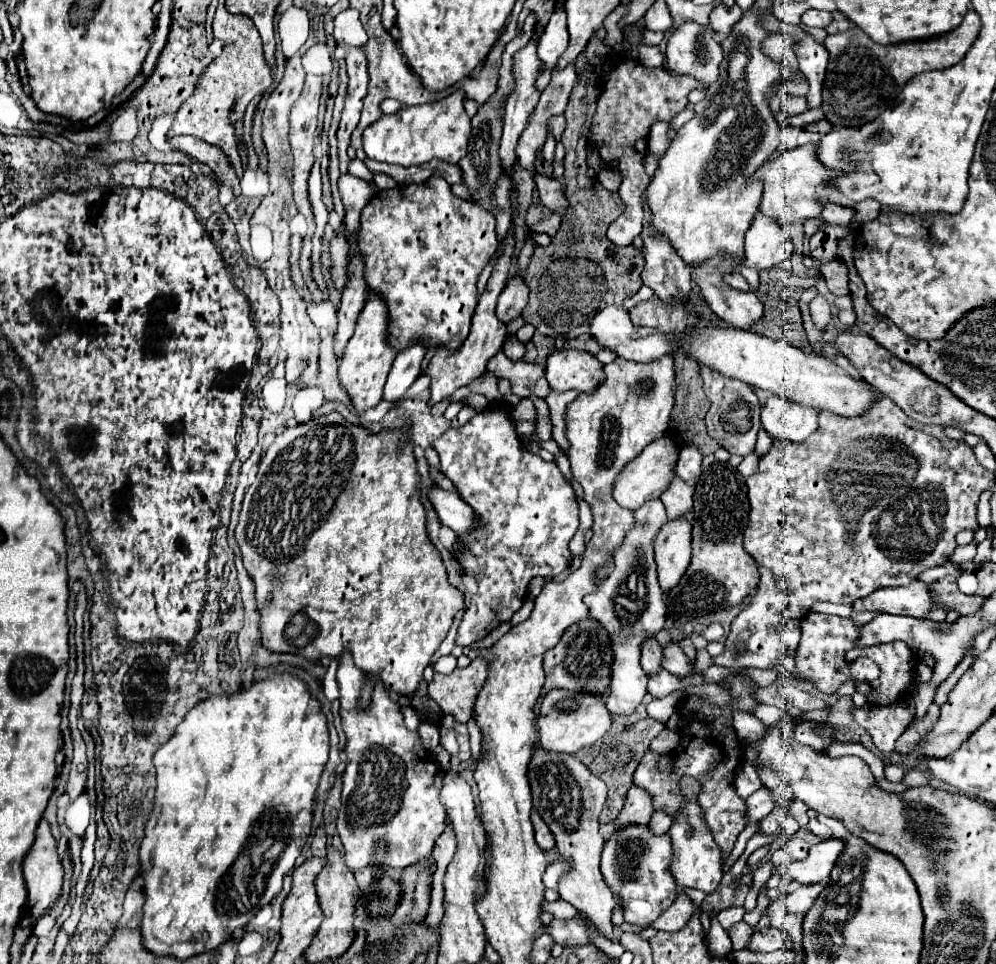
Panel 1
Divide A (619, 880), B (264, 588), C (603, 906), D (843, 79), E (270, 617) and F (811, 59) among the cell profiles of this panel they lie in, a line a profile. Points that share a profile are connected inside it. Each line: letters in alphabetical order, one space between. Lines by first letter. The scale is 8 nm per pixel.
A
B E
C
D
F

